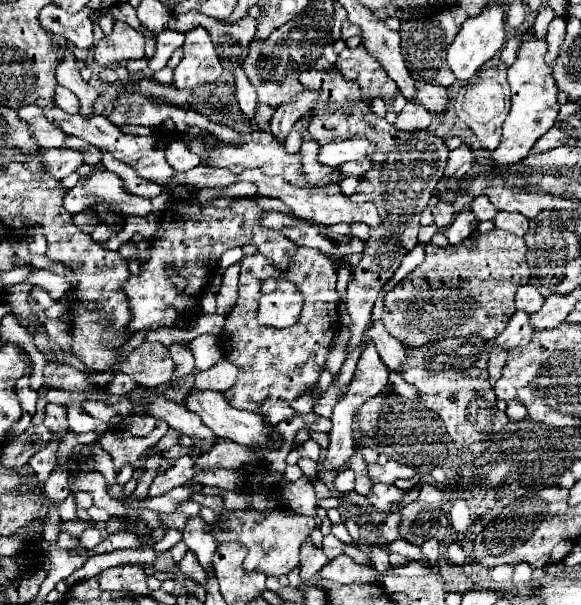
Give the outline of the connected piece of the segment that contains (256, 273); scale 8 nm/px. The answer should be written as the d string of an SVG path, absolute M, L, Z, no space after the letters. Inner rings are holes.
M298 246L292 262L286 270L274 266L260 252L254 256L242 258L240 272L240 290L238 302L232 312L226 316L220 342L224 348L226 360L230 360L240 372L232 388L224 392L224 398L240 410L250 410L266 416L266 420L276 426L280 420L294 416L290 402L296 400L304 390L314 386L320 378L320 372L326 366L328 348L332 344L334 332L338 328L338 292L336 292L336 268L328 256L320 250ZM268 276L288 278L298 284L298 290L304 294L304 310L292 328L274 330L258 326L258 292L262 280Z

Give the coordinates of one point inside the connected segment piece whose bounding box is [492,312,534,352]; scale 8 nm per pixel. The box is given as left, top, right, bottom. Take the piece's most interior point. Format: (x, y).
(518, 332)

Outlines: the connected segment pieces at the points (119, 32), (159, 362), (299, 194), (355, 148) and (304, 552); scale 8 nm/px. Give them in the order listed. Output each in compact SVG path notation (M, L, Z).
M114 22L114 30L94 50L94 60L100 66L120 64L126 60L144 58L144 34L124 22Z
M144 342L126 356L116 372L132 376L144 388L156 388L164 382L170 382L174 374L174 362L168 348L160 342Z
M256 170L242 172L238 178L254 182L258 186L258 196L280 198L284 204L288 204L294 210L294 214L298 218L304 218L304 220L314 220L314 222L320 222L324 226L332 226L338 222L346 222L346 224L348 222L364 222L364 224L376 228L376 224L378 224L378 212L374 210L374 204L352 204L340 192L338 194L322 194L322 188L300 188L300 186L294 186L294 184L282 180L280 176L270 178L266 174L258 174Z
M352 136L342 142L322 144L318 150L318 162L330 168L338 168L344 162L366 158L370 152L374 152L374 144L370 144L366 136Z
M306 540L300 548L300 578L308 580L310 576L314 576L324 564L328 562L328 558L322 554L320 548L314 548L310 540Z

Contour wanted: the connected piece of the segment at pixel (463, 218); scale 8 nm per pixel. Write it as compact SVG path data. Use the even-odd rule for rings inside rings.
M468 208L468 210L462 210L456 216L456 220L450 224L450 228L444 228L442 232L450 240L450 244L456 246L456 244L460 244L462 240L466 240L472 234L472 222L474 222L474 216L472 216L472 212Z

